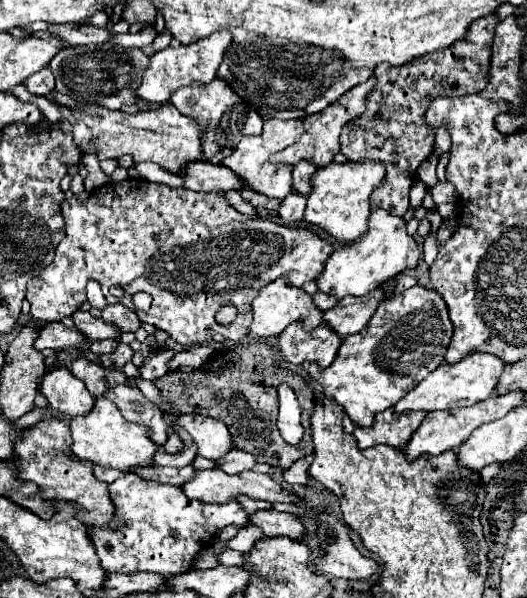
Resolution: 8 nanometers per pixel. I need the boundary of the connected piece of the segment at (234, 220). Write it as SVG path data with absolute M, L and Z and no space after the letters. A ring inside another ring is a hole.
M128 178L128 180L124 180L124 182L108 182L108 184L100 186L100 188L96 188L96 190L92 192L92 196L90 196L86 202L82 202L82 204L76 202L76 200L72 202L72 198L70 198L70 200L64 200L64 202L62 202L62 216L64 216L64 222L66 222L66 236L64 236L64 240L62 240L62 242L58 244L58 248L56 248L56 258L52 260L50 266L46 266L46 268L44 268L34 280L30 280L30 284L28 284L26 300L28 300L30 306L32 306L30 314L32 314L34 318L38 318L40 322L60 322L62 318L74 314L74 312L82 306L82 302L86 300L86 282L88 282L90 278L94 278L94 280L100 282L102 292L104 292L108 304L122 302L126 308L130 308L130 310L136 312L136 316L140 318L140 322L148 322L148 324L152 324L152 326L160 328L160 330L166 330L166 332L168 332L178 344L182 344L184 348L190 348L190 346L208 342L208 340L212 340L216 334L220 334L220 336L226 338L226 340L240 342L242 338L248 336L248 328L250 328L250 320L252 320L252 300L254 300L254 296L258 296L258 292L260 292L266 284L270 284L272 280L276 280L276 278L280 278L280 276L286 276L286 280L288 280L292 286L302 286L302 284L306 284L306 282L312 282L312 280L318 278L318 272L322 272L322 264L326 264L326 260L328 260L330 254L334 252L334 248L332 248L332 244L330 244L328 240L320 238L318 234L314 234L314 232L308 230L308 228L302 228L302 226L290 228L290 226L276 224L276 222L272 222L272 220L268 220L268 218L262 218L262 216L248 218L248 216L240 214L236 208L232 208L232 206L224 200L224 194L222 194L222 192L194 192L194 190L186 190L186 188L174 190L174 188L166 186L166 184L154 184L154 182L148 182L148 180L142 180L142 178ZM114 284L116 284L116 286L122 286L122 288L126 290L126 296L124 296L124 298L116 298L116 296L110 294L110 286L114 286ZM138 290L140 290L140 292L148 292L148 294L152 296L152 306L150 306L148 312L140 312L140 310L134 308L134 304L132 304L132 292L138 292ZM226 304L236 306L236 308L238 308L238 316L236 316L236 320L234 320L232 324L222 326L222 324L216 322L214 316L216 316L216 312L218 312L222 306L226 306Z

